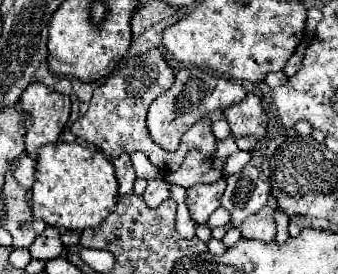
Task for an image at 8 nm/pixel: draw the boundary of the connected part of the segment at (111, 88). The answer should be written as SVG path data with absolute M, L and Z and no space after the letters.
M151 49L135 59L129 59L125 63L125 67L115 73L113 77L109 77L105 83L101 83L95 91L93 91L93 99L89 103L89 109L83 117L79 117L73 125L71 125L71 133L87 143L93 143L95 147L99 147L109 159L119 157L121 153L135 153L135 151L143 151L147 155L147 159L159 167L161 171L177 171L185 159L185 155L191 149L197 149L199 153L203 153L207 159L213 157L215 149L217 149L217 139L211 133L211 121L209 119L201 119L199 123L195 123L187 133L185 139L181 139L181 145L177 151L167 153L165 149L161 149L147 131L147 123L145 123L145 115L149 105L161 95L165 93L175 81L175 75L171 71L171 67L167 65L167 61L163 59L159 49Z

